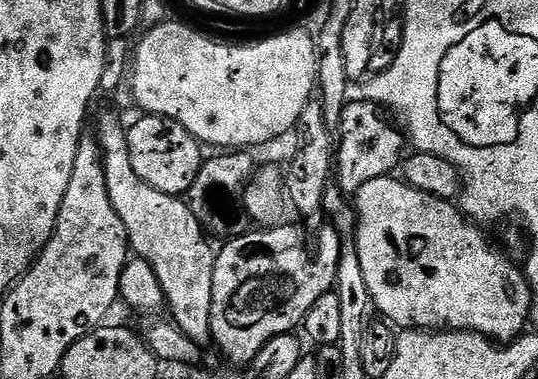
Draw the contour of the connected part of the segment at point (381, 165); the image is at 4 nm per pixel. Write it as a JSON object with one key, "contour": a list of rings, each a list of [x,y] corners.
{"contour":[[[362,98],[352,99],[343,109],[343,137],[337,140],[337,183],[344,193],[354,194],[365,182],[394,173],[400,167],[404,133],[398,127],[395,129],[382,114],[380,105]]]}

